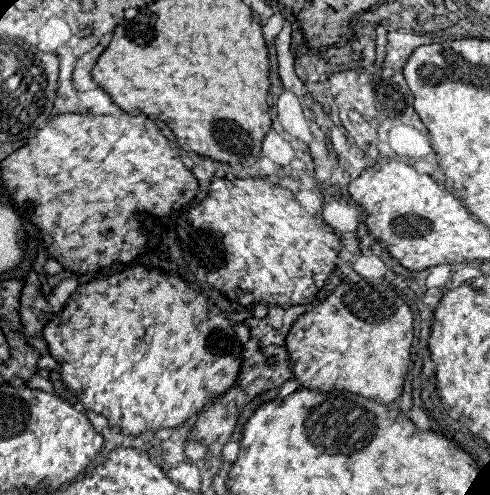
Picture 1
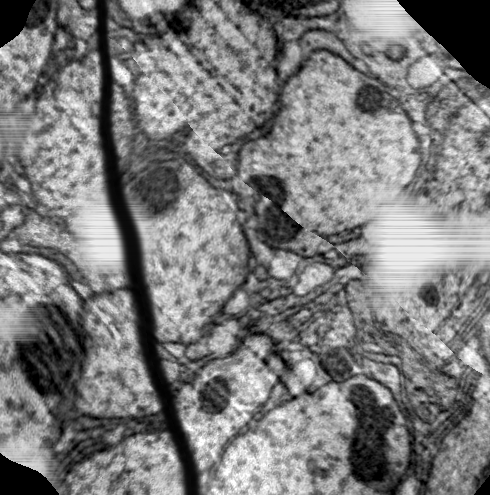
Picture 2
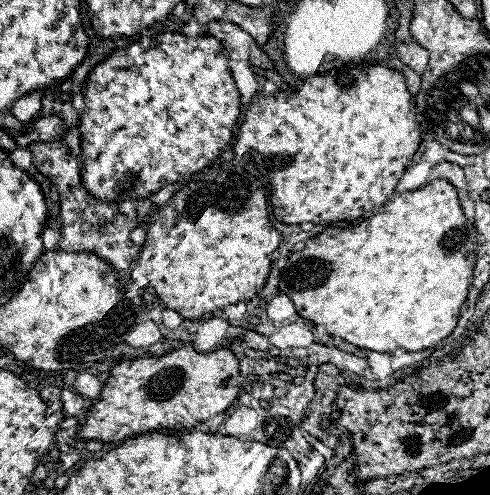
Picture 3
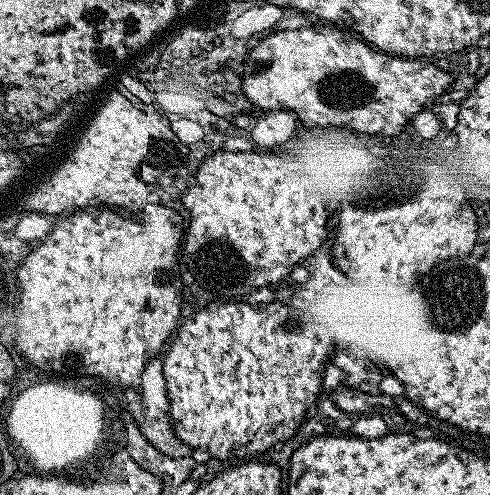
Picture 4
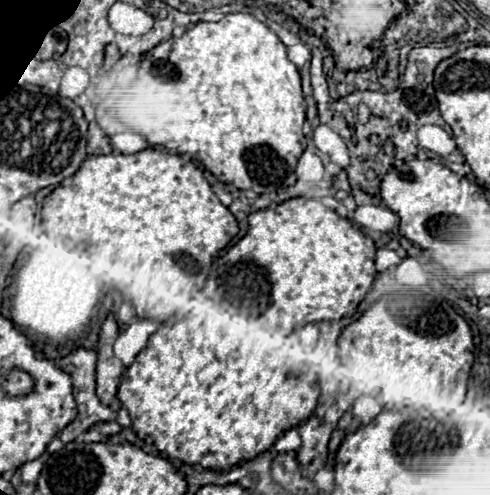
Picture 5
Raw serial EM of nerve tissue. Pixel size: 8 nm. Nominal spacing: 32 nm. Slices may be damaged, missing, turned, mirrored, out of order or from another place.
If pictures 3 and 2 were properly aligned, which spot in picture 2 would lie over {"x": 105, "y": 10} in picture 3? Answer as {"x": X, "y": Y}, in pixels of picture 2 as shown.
{"x": 0, "y": 86}

